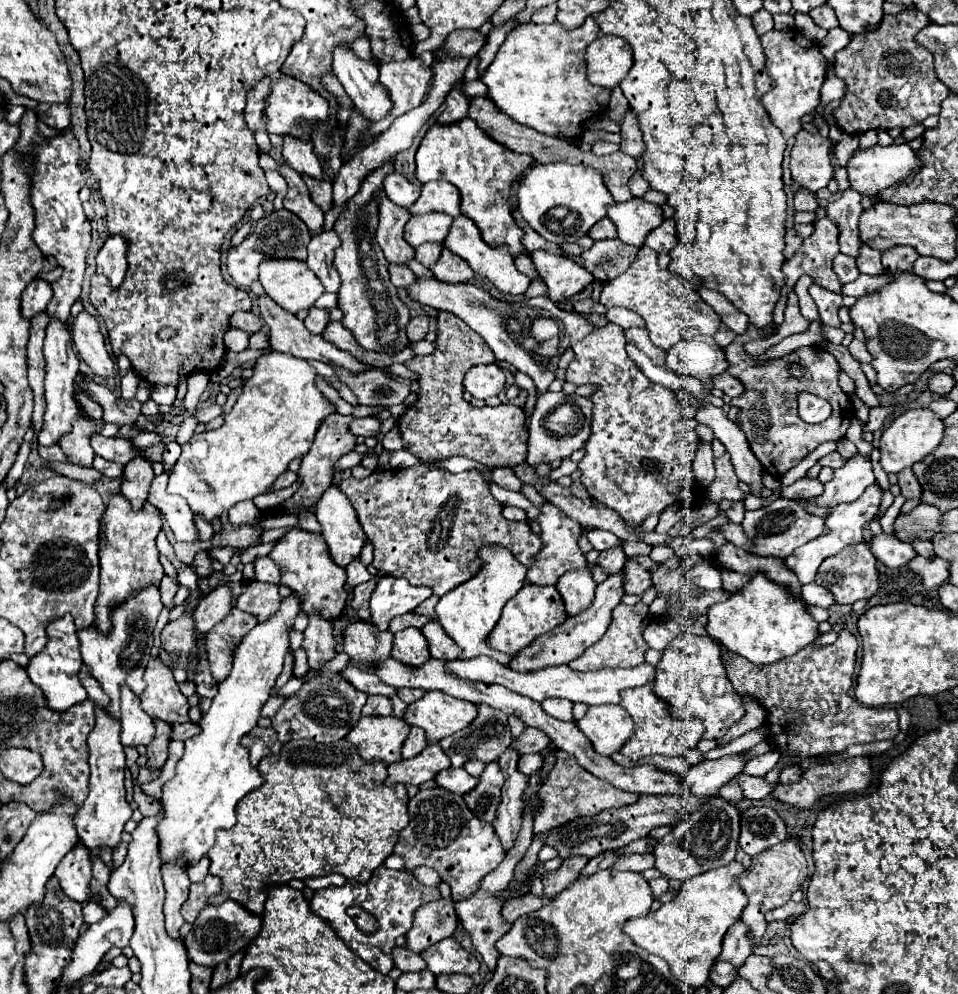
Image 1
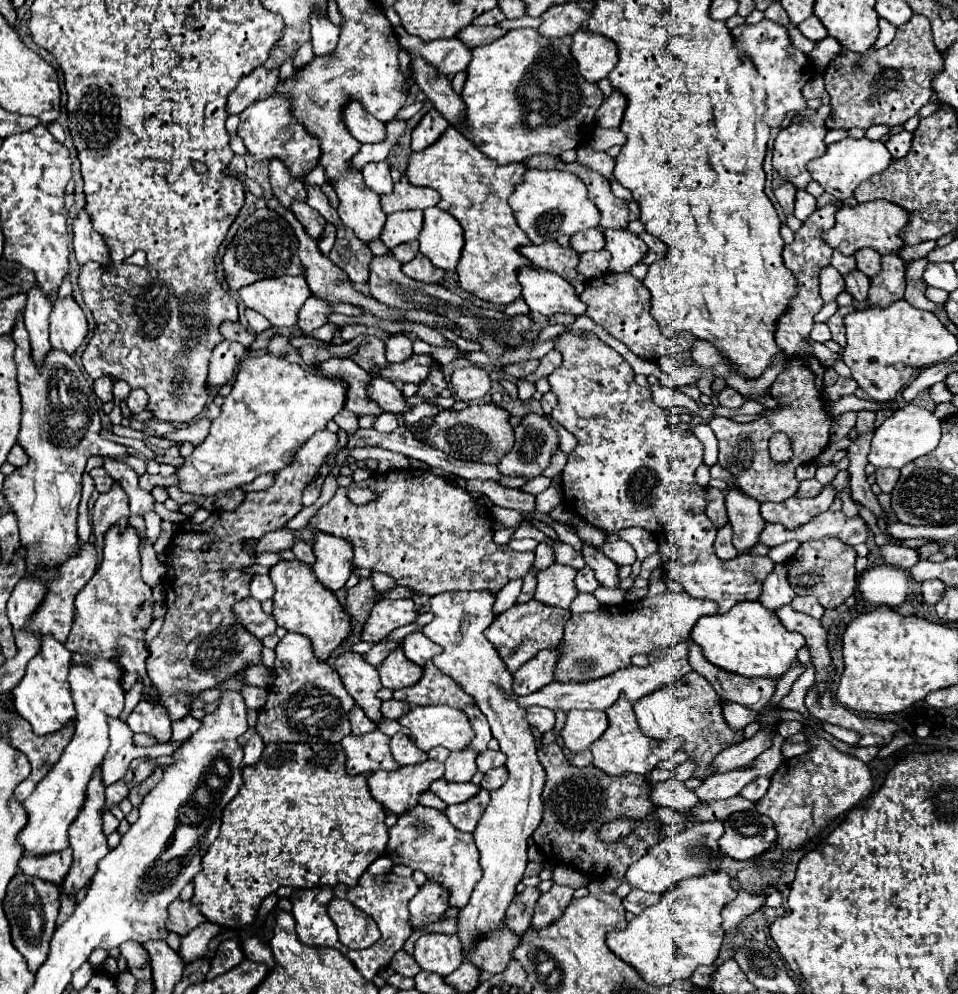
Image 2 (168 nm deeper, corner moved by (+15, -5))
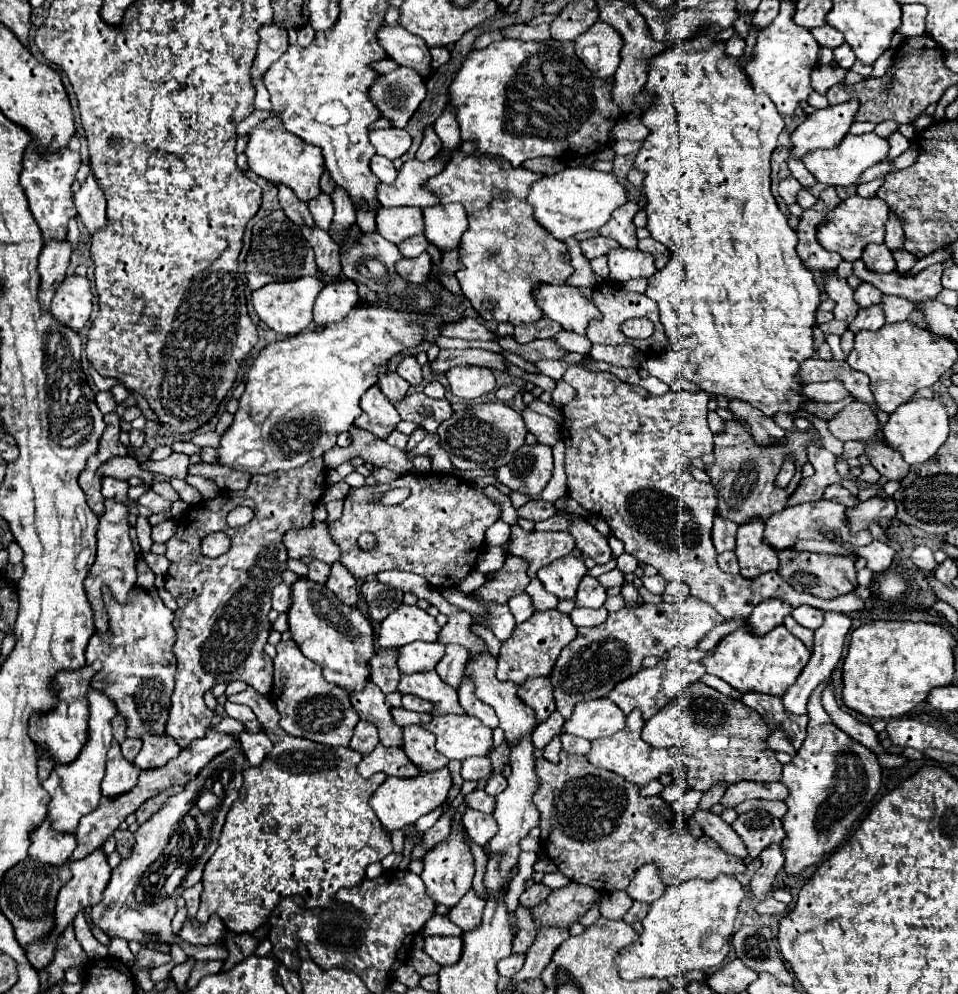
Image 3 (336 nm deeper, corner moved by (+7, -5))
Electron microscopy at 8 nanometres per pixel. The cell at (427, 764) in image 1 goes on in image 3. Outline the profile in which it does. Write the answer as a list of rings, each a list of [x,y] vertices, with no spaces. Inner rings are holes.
[[[448,767],[440,769],[440,771],[430,771],[430,773],[420,773],[418,777],[412,777],[412,779],[396,779],[396,777],[388,777],[384,781],[384,785],[380,785],[372,797],[370,797],[370,805],[376,813],[376,817],[380,819],[382,827],[392,833],[392,831],[398,831],[398,829],[404,829],[412,823],[416,823],[422,815],[434,811],[436,807],[440,807],[446,797],[448,797],[448,791],[452,787],[452,777],[450,777],[450,771]]]

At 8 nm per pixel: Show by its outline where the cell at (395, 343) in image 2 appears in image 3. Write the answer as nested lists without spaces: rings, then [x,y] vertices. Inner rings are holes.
[[[406,357],[400,367],[398,367],[398,375],[402,379],[406,379],[412,387],[420,385],[422,383],[422,371],[420,371],[420,365],[416,361],[416,357]]]

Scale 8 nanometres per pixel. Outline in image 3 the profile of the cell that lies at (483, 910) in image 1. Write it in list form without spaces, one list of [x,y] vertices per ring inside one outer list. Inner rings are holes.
[[[510,955],[498,963],[498,973],[502,977],[514,977],[522,965],[524,965],[524,955]]]

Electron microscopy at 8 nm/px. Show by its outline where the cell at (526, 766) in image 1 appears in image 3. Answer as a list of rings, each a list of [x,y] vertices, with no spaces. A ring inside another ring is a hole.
[[[498,773],[496,777],[490,777],[490,779],[488,779],[488,785],[486,785],[484,791],[494,797],[494,795],[498,795],[502,789],[506,789],[506,779]]]

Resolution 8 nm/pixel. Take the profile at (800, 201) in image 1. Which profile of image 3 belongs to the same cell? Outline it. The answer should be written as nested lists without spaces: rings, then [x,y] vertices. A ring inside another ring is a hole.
[[[786,177],[786,179],[780,181],[778,193],[780,193],[780,197],[782,197],[788,205],[792,205],[792,203],[796,203],[796,193],[798,193],[800,189],[802,189],[800,181],[796,181],[794,177]]]

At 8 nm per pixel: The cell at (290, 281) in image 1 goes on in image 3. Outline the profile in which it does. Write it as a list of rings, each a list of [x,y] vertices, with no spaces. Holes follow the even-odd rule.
[[[302,277],[290,283],[268,283],[262,289],[252,291],[252,303],[258,317],[276,333],[296,335],[312,323],[312,305],[324,283],[318,277]]]

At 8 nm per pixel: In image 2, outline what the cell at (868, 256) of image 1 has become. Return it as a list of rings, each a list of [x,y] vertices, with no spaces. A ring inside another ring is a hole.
[[[854,269],[846,279],[846,291],[858,301],[858,303],[864,303],[866,301],[866,295],[868,295],[868,289],[870,289],[870,279],[860,271],[860,269]]]

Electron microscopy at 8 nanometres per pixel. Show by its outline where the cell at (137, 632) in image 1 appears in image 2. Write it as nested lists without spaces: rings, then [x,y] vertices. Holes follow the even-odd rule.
[[[90,661],[70,667],[68,683],[76,705],[78,729],[60,761],[36,785],[32,797],[22,803],[28,813],[28,823],[18,833],[18,843],[24,847],[26,857],[44,857],[68,847],[68,827],[80,813],[86,799],[86,785],[110,745],[106,719],[118,717],[124,711],[124,689],[120,685],[120,677],[124,677],[124,669],[120,669],[116,661]]]

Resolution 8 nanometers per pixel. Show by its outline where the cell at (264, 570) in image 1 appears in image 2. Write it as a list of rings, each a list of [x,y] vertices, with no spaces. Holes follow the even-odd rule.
[[[254,575],[250,581],[250,595],[258,601],[266,601],[274,595],[274,585],[268,575]]]

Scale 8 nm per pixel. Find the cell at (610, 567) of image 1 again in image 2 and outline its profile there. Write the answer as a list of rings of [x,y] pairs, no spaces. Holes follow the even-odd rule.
[[[588,565],[576,573],[576,587],[580,593],[594,593],[600,587],[600,583],[596,581],[596,577],[594,577],[592,569],[588,569]]]

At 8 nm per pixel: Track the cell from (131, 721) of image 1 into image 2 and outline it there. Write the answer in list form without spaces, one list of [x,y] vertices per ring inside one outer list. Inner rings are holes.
[[[110,717],[110,749],[102,763],[102,781],[104,785],[110,785],[118,779],[122,779],[128,771],[128,765],[136,757],[160,757],[160,755],[172,755],[180,743],[162,743],[160,747],[138,747],[134,745],[132,729],[128,729],[128,723],[124,723],[118,717]]]

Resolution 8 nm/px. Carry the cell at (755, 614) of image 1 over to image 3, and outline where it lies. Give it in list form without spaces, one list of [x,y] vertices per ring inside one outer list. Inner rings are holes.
[[[746,625],[724,637],[716,647],[714,655],[706,657],[702,665],[706,667],[706,673],[720,677],[730,687],[734,687],[738,693],[766,693],[782,697],[788,687],[796,683],[796,677],[808,663],[810,651],[806,645],[794,637],[784,625],[772,629],[768,637],[758,637],[748,633]]]

